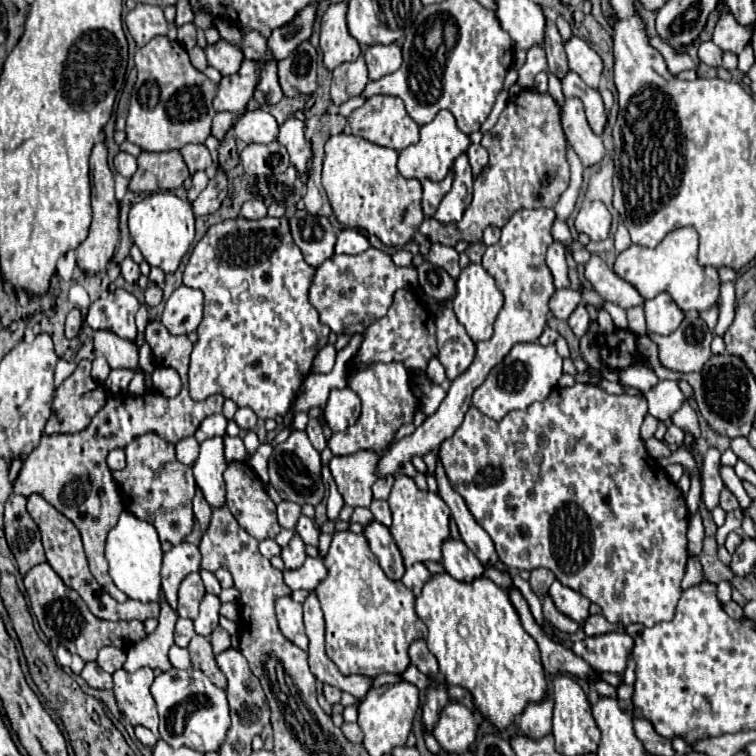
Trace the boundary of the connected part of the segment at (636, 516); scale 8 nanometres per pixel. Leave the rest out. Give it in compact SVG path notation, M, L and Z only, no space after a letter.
M574 384L572 388L560 388L556 386L550 396L544 402L534 402L526 410L514 410L506 414L500 422L482 416L478 408L470 408L464 416L464 422L460 428L446 438L438 448L440 464L444 466L444 472L452 486L464 484L464 502L470 508L470 514L476 518L476 522L488 532L488 536L496 544L496 552L500 560L510 570L534 570L534 568L548 568L554 572L556 580L560 580L564 586L582 592L590 602L598 604L612 624L644 624L654 626L662 620L674 618L674 608L680 600L682 588L680 582L686 572L686 530L688 530L688 510L682 492L666 478L662 468L658 468L658 462L646 452L644 442L640 438L640 426L646 416L646 398L642 392L636 396L630 394L606 394L602 388L594 384Z

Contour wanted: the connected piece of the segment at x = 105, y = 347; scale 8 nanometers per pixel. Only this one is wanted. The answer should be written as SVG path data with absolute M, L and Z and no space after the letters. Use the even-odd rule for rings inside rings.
M98 330L94 332L94 350L104 354L110 368L132 368L136 372L142 372L138 366L138 348L130 340L122 340L120 336L114 336L110 330Z

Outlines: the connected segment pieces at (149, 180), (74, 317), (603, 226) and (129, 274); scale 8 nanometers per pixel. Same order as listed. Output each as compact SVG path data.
M178 150L170 152L140 152L138 170L130 178L132 192L158 192L174 190L190 176L188 166Z
M74 308L74 310L68 314L68 318L66 318L66 338L78 336L80 324L82 324L82 312L80 312L78 308Z
M590 202L580 208L576 218L576 230L586 232L590 240L606 240L610 234L612 216L602 202Z
M126 256L126 260L122 262L122 276L124 276L124 280L126 280L126 282L130 282L130 284L136 284L136 282L138 282L138 278L140 278L138 264L136 264L130 256Z

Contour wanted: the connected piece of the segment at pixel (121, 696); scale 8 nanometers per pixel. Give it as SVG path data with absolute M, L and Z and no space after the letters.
M120 668L114 672L114 694L120 712L132 726L144 726L160 739L159 716L150 694L152 682L154 672L150 668L138 668L136 672L126 672Z

